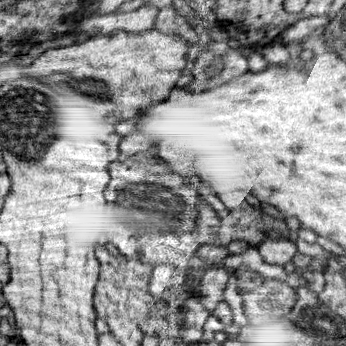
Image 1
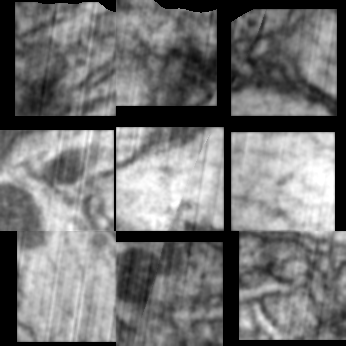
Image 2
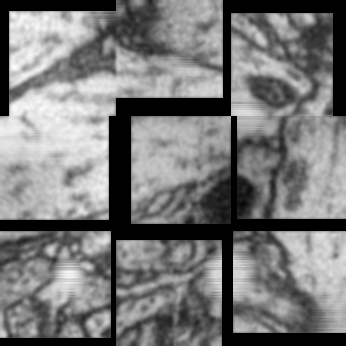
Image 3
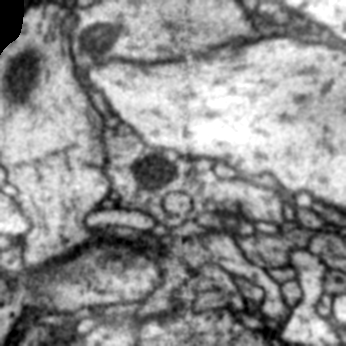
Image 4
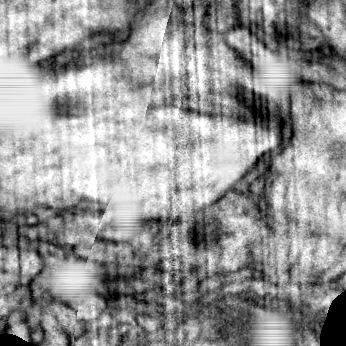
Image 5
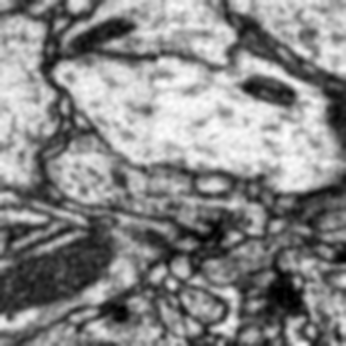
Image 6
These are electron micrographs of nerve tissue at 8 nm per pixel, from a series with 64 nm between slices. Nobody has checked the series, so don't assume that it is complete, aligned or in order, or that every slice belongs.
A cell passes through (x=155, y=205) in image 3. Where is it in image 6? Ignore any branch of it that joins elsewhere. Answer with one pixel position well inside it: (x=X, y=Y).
(x=219, y=185)

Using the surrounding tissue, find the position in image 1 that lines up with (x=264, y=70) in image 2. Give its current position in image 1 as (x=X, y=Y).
(x=295, y=56)

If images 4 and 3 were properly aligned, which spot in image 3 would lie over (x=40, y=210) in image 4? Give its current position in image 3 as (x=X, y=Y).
(x=344, y=258)

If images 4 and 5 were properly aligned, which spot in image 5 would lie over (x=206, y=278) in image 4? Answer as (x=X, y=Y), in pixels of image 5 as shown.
(x=146, y=341)

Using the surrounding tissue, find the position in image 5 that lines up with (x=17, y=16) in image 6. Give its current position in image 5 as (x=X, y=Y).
(x=322, y=82)

